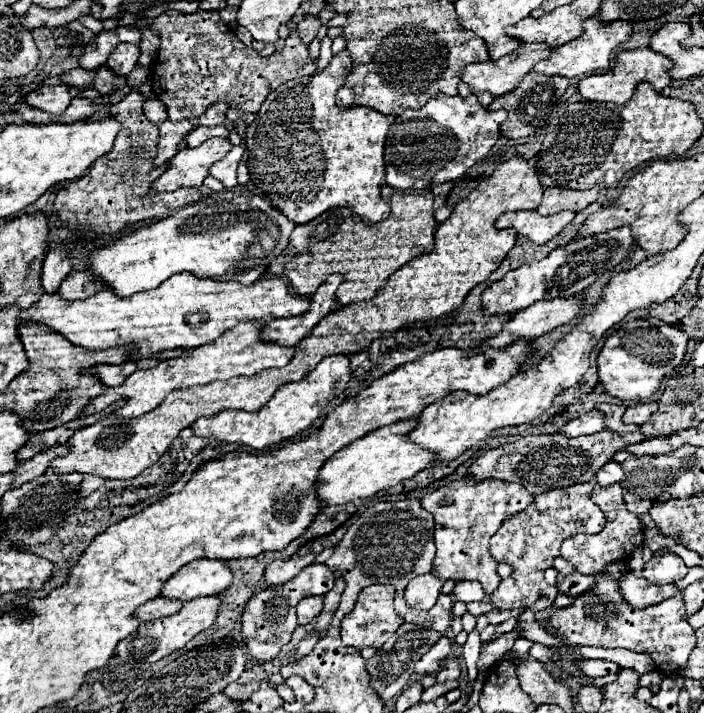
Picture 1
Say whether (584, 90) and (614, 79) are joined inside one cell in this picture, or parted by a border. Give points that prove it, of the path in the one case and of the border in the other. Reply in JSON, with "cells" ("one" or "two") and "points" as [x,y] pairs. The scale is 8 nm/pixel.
{"cells":"one","points":[[585,85]]}

